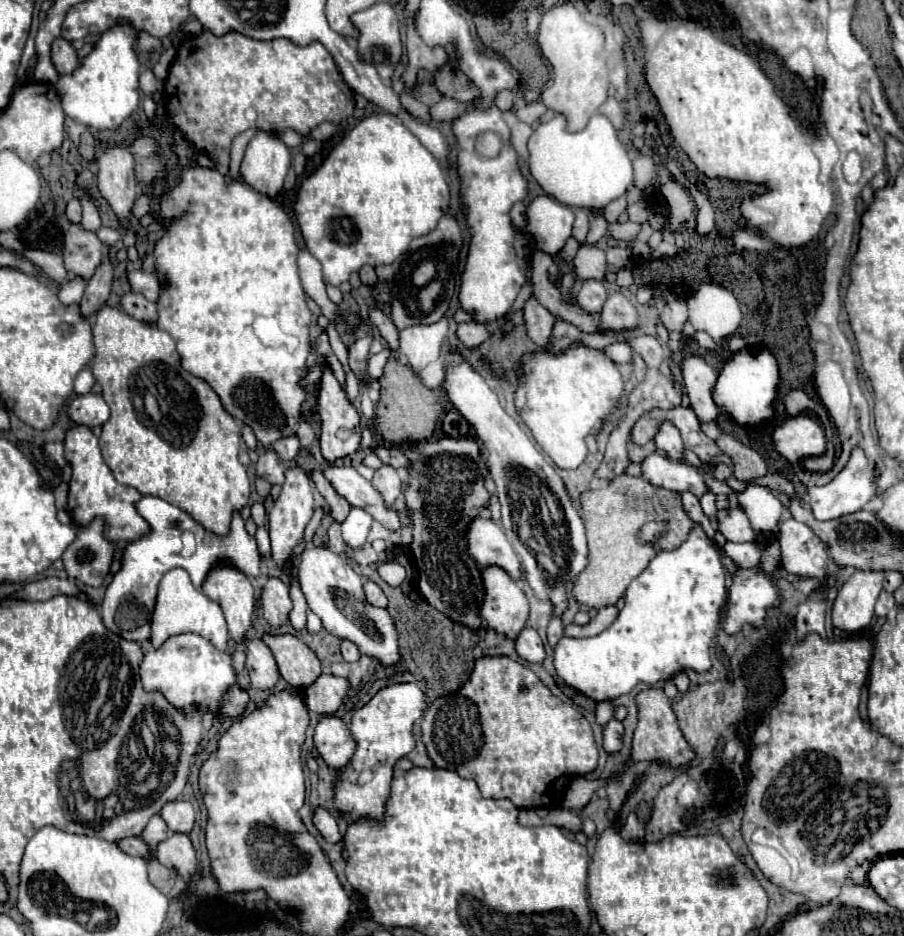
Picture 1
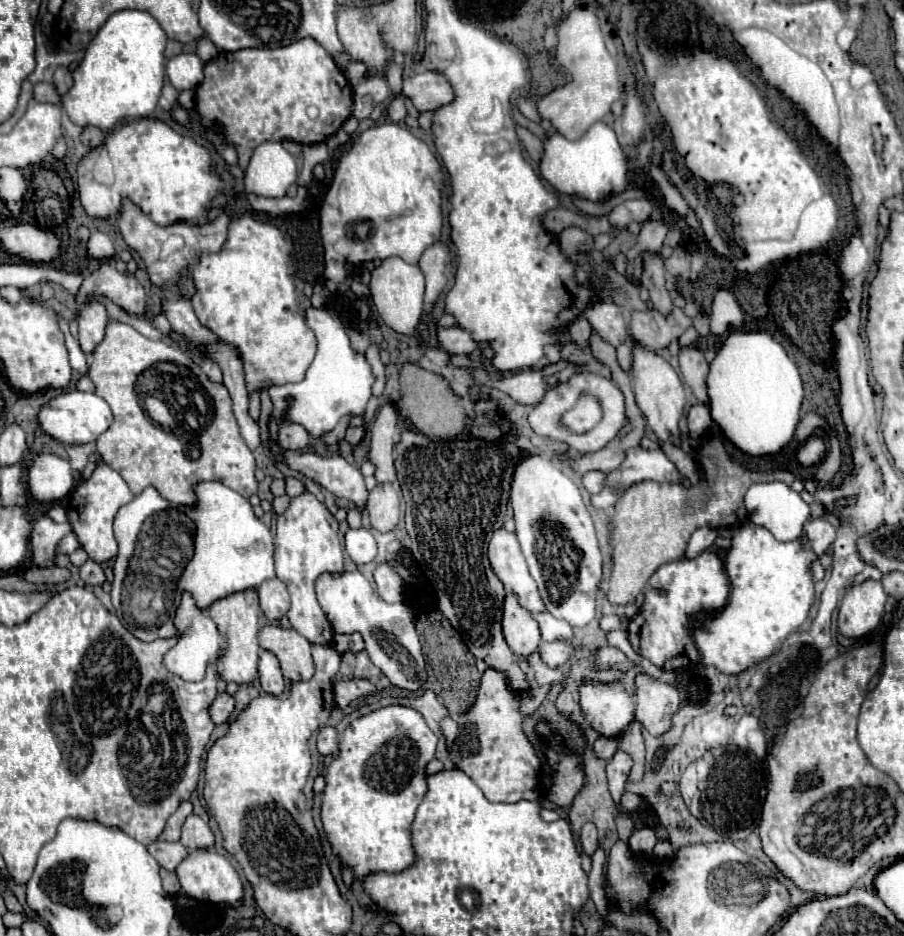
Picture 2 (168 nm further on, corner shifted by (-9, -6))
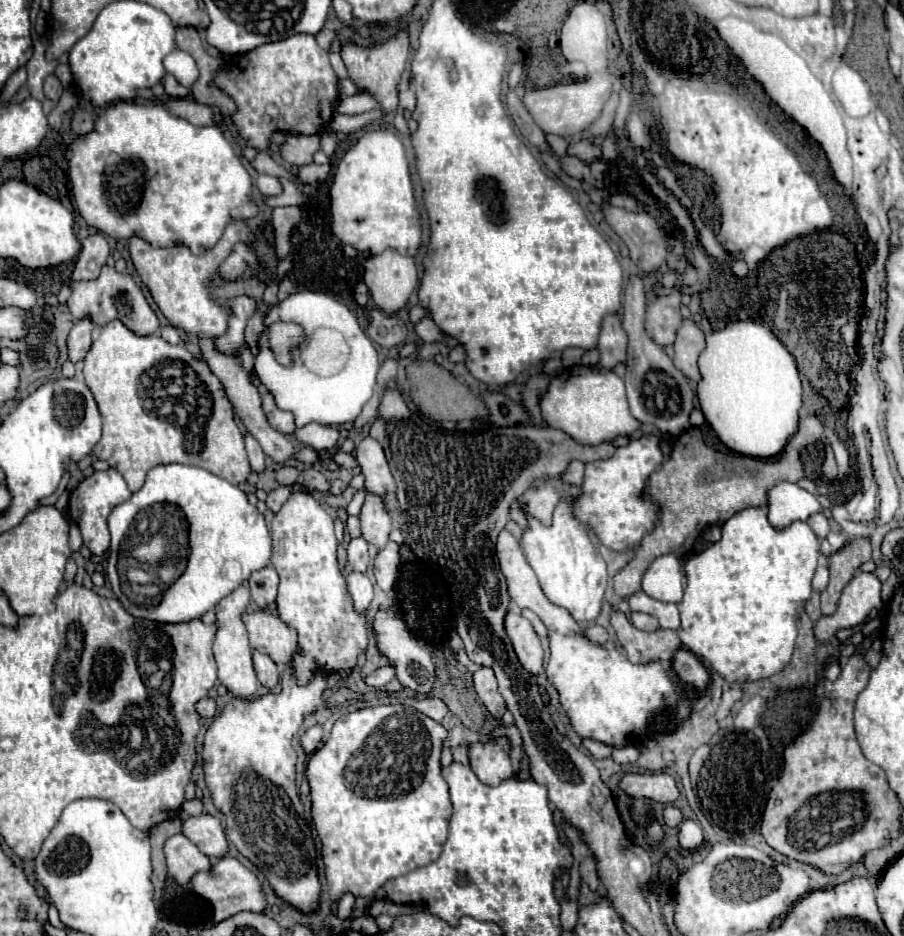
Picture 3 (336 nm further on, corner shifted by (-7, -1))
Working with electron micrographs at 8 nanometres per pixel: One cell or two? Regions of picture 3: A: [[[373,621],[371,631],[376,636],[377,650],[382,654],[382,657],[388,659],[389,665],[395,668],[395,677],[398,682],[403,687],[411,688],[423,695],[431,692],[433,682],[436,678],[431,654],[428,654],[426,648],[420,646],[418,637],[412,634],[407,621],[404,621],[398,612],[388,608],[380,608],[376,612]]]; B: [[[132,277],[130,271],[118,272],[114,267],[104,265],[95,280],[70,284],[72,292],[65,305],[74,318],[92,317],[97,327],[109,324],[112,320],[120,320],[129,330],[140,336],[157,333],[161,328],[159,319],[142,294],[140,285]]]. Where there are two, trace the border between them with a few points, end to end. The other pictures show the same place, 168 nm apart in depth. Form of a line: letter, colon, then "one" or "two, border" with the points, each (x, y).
A: one
B: one

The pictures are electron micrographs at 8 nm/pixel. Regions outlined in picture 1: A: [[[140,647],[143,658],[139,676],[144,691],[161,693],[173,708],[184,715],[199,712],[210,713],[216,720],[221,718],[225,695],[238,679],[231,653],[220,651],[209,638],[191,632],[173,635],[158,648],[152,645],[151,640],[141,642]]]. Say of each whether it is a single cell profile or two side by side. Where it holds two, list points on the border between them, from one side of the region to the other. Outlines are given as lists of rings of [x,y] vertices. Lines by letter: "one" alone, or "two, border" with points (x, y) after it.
A: one

